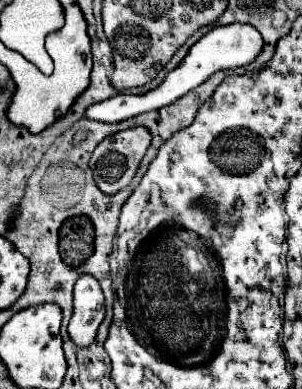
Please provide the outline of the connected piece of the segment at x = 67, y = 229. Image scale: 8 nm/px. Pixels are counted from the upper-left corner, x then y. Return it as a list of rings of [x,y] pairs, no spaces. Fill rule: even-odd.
[[[71,217],[59,229],[59,253],[65,259],[65,265],[81,265],[83,259],[91,253],[89,239],[93,241],[93,225],[87,217]]]

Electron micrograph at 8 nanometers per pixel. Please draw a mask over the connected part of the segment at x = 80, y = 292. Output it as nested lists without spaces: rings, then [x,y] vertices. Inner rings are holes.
[[[81,277],[73,289],[73,317],[69,321],[69,337],[77,347],[87,347],[95,341],[97,329],[105,317],[103,291],[95,277]]]

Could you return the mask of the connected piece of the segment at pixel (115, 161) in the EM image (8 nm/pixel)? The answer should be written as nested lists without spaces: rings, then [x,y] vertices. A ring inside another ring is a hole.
[[[133,127],[133,129],[125,129],[125,131],[119,131],[115,135],[109,135],[105,137],[97,149],[93,151],[91,155],[91,161],[89,161],[89,167],[93,171],[93,179],[97,183],[97,187],[101,189],[101,193],[105,195],[113,195],[117,191],[121,191],[123,187],[127,187],[133,179],[133,175],[137,173],[137,167],[139,167],[139,161],[143,159],[147,147],[149,147],[149,133],[145,127]]]

